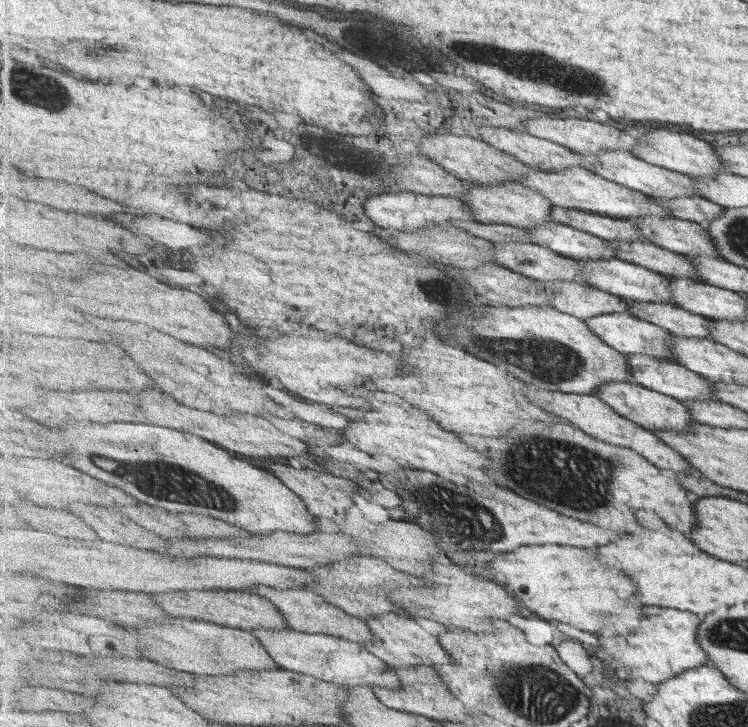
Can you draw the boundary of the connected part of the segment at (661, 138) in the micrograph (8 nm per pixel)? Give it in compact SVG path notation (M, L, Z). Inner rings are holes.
M653 130L639 140L640 143L631 152L648 163L697 177L715 178L725 171L720 154L707 140L689 136L689 134L681 134L675 130L673 132L671 130Z

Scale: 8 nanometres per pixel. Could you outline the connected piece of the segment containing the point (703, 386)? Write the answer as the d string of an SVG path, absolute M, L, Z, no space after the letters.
M646 354L626 355L628 372L631 372L629 383L649 387L684 402L716 398L714 384L685 366Z

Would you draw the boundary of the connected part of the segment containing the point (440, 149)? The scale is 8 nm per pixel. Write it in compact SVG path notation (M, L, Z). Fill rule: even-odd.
M430 134L420 144L420 152L440 166L443 165L446 171L452 172L460 179L479 185L504 184L504 182L513 181L519 182L524 174L533 172L535 169L521 162L516 156L490 145L477 136L453 136L453 134L435 136L435 134Z

